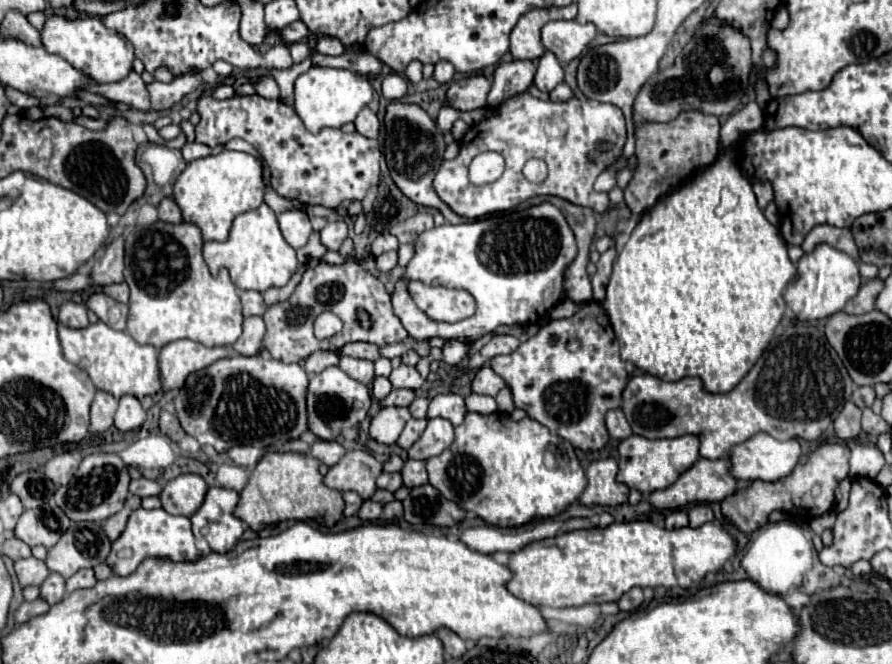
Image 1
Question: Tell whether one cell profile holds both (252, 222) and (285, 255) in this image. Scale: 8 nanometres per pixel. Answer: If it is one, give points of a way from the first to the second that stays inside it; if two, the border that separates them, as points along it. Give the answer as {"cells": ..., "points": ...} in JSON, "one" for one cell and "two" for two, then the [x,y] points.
{"cells":"one","points":[[275,248]]}

